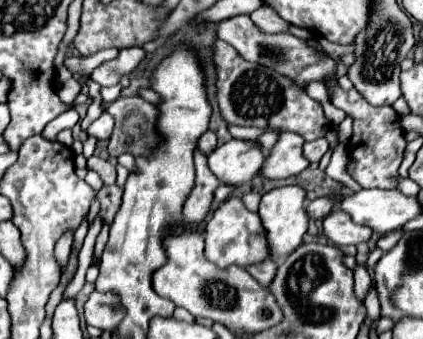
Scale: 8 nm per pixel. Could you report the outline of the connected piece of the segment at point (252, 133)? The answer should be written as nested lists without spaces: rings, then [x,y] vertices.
[[[228,125],[228,131],[232,137],[238,137],[238,139],[258,139],[260,135],[268,133],[268,131],[274,131],[278,133],[276,129],[256,129],[256,127],[234,127],[234,125]]]

